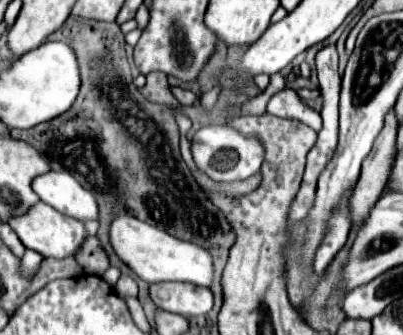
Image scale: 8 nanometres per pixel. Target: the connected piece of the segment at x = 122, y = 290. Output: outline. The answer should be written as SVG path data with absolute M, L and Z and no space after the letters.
M121 275L117 285L115 285L115 293L125 299L125 297L135 297L137 295L137 283L129 277L129 275Z

